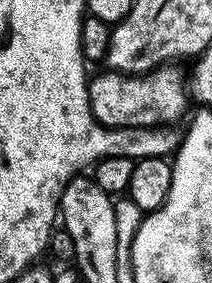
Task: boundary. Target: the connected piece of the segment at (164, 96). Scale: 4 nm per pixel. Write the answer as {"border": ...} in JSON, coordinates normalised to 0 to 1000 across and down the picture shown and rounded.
{"border":[[[774,233],[670,269],[599,269],[580,254],[486,247],[472,269],[425,272],[410,329],[448,420],[505,459],[726,459],[807,445],[863,410],[892,371],[892,297],[844,233]]]}

